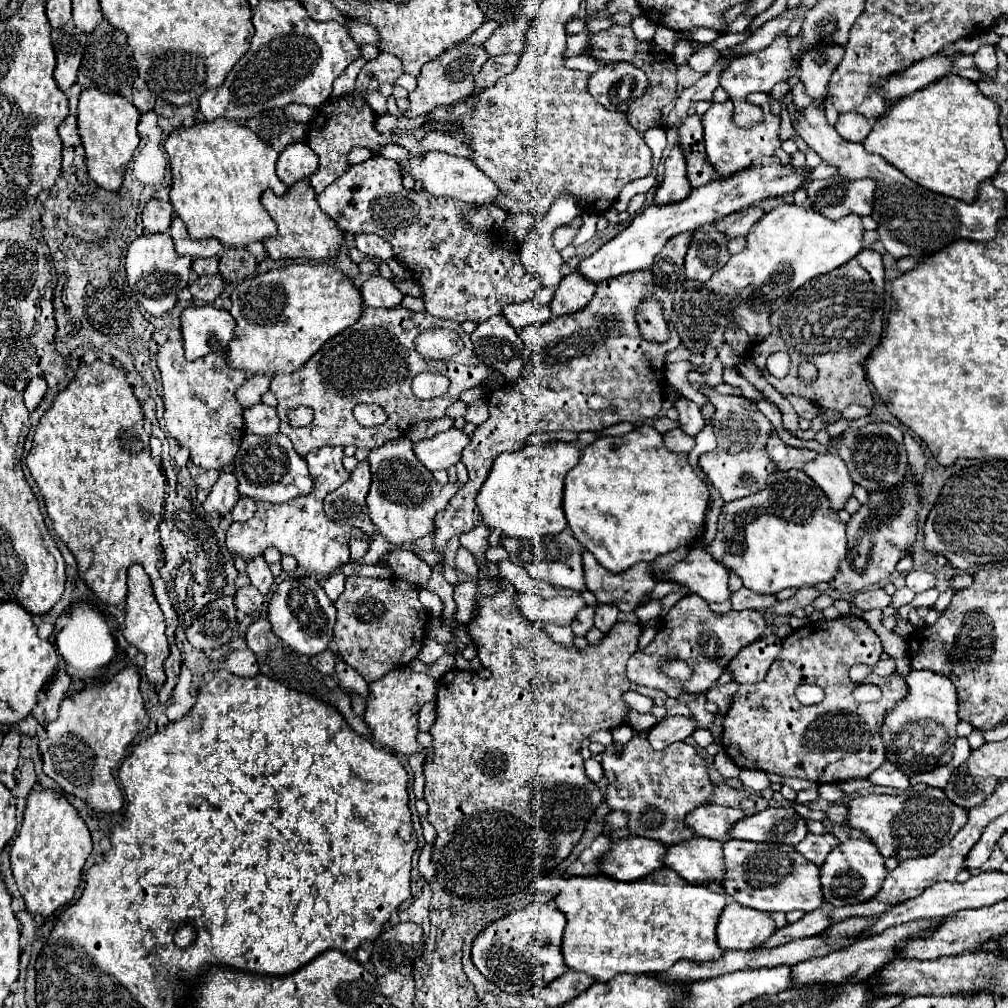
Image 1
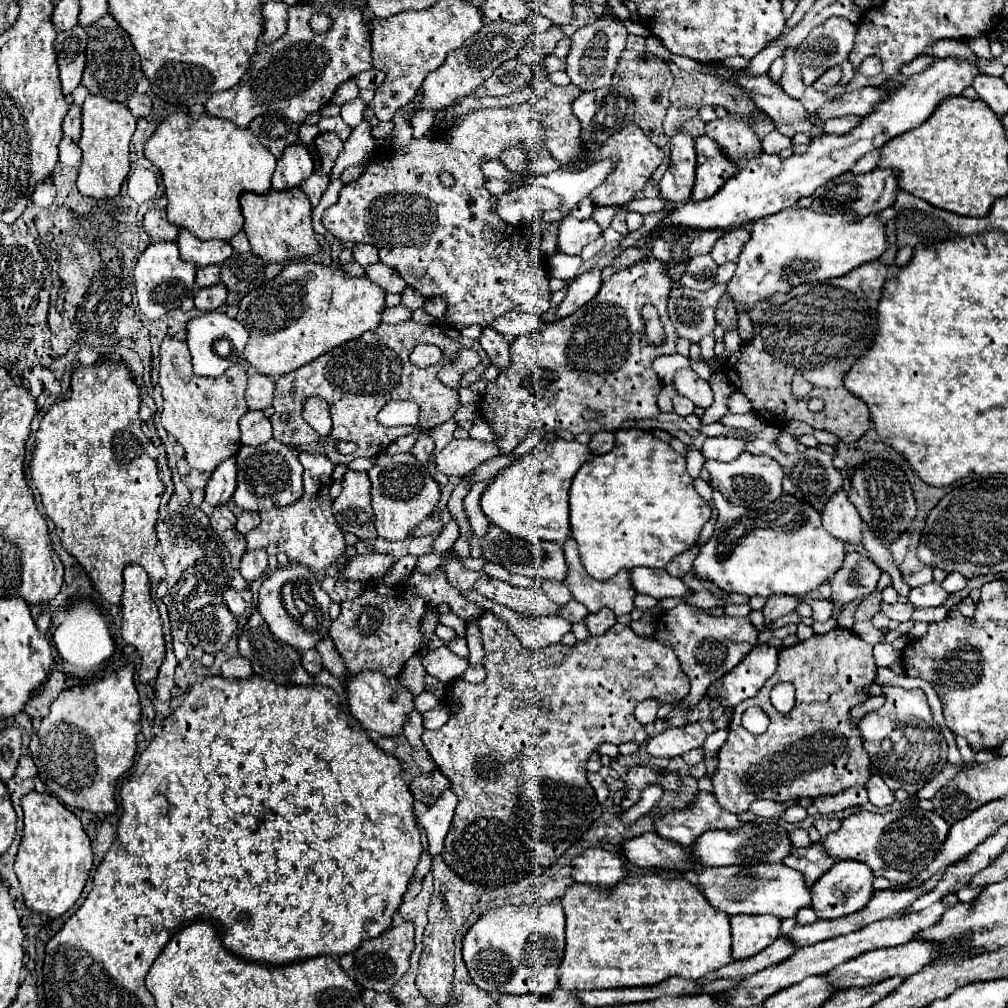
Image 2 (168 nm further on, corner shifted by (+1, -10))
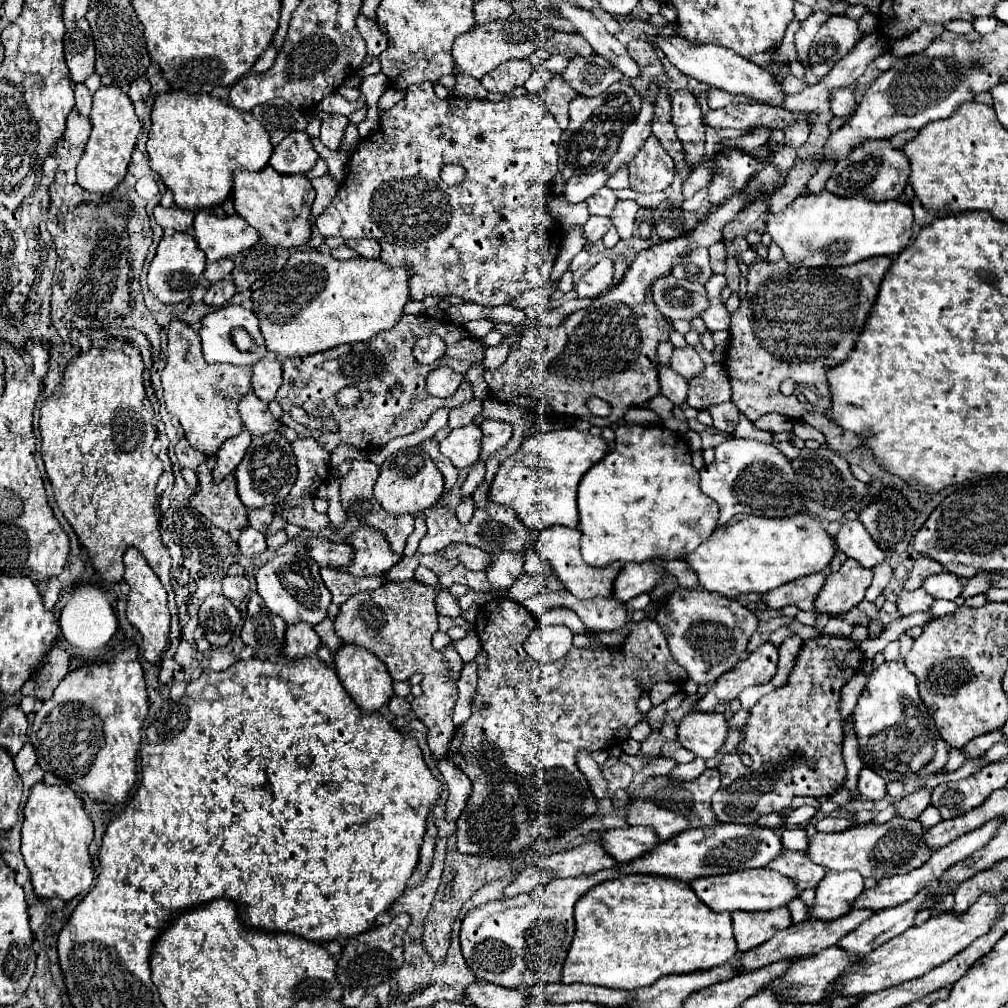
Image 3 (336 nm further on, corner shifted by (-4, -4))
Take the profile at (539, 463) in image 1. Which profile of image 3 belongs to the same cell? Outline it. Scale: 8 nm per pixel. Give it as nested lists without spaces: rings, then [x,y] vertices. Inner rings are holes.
[[[563,428],[555,432],[543,432],[525,438],[517,454],[503,460],[489,498],[495,504],[509,506],[517,518],[531,530],[547,530],[551,526],[577,528],[577,486],[591,464],[599,462],[607,454],[607,442],[601,436]]]

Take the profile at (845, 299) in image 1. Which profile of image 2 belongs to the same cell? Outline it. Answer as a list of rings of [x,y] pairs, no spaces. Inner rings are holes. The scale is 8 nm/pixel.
[[[876,260],[840,278],[806,282],[786,294],[776,292],[766,302],[758,302],[748,314],[754,326],[752,340],[740,346],[738,356],[730,356],[724,362],[728,380],[752,402],[752,410],[768,424],[784,426],[788,420],[798,420],[814,430],[836,434],[844,444],[860,440],[870,428],[870,412],[858,396],[852,396],[844,388],[842,380],[850,366],[870,348],[878,332],[876,308],[884,282],[886,266]],[[796,372],[814,384],[806,400],[792,396],[790,384]],[[810,398],[824,400],[824,410],[812,414],[806,406]]]

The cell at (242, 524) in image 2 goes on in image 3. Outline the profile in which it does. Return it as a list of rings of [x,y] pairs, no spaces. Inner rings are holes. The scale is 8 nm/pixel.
[[[257,508],[257,510],[249,512],[249,526],[253,526],[259,532],[265,532],[267,526],[271,524],[271,520],[273,520],[271,508]]]

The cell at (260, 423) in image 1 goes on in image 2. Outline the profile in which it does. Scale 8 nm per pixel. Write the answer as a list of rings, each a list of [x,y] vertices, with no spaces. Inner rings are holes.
[[[248,410],[240,418],[240,432],[242,432],[242,444],[250,446],[264,444],[264,440],[272,438],[272,426],[270,420],[264,416],[264,412]]]

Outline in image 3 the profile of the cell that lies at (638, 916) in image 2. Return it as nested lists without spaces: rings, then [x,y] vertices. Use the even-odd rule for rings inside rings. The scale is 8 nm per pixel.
[[[623,874],[597,884],[575,904],[575,938],[571,942],[561,982],[595,984],[605,988],[637,990],[651,986],[657,978],[669,974],[687,974],[709,970],[729,962],[737,954],[737,945],[729,912],[713,912],[697,898],[687,882],[653,874]]]

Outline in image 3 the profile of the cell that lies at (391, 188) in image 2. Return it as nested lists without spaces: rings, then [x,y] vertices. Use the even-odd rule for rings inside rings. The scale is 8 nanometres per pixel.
[[[421,82],[421,84],[409,86],[403,100],[397,102],[387,112],[379,112],[379,118],[381,118],[379,128],[375,132],[371,132],[367,138],[363,138],[359,142],[359,146],[355,148],[355,152],[351,154],[349,174],[347,174],[345,182],[341,184],[337,198],[333,198],[333,202],[327,206],[325,214],[321,214],[315,220],[315,226],[323,236],[375,238],[383,250],[381,262],[385,262],[387,266],[393,266],[393,268],[405,266],[409,270],[409,288],[411,288],[413,300],[423,300],[425,296],[459,296],[465,302],[473,302],[473,304],[481,304],[481,306],[503,306],[527,290],[541,288],[541,286],[549,284],[549,276],[551,276],[557,252],[561,248],[563,232],[561,232],[561,228],[557,228],[555,220],[547,212],[545,196],[549,194],[553,176],[559,172],[559,150],[557,148],[559,148],[559,140],[561,140],[561,128],[537,94],[527,92],[521,98],[509,98],[509,100],[501,100],[501,102],[467,100],[467,98],[455,98],[455,96],[451,96],[449,100],[439,100],[433,92],[433,84]],[[447,160],[451,160],[451,164],[459,164],[467,170],[463,186],[447,186],[439,180],[439,170]]]

